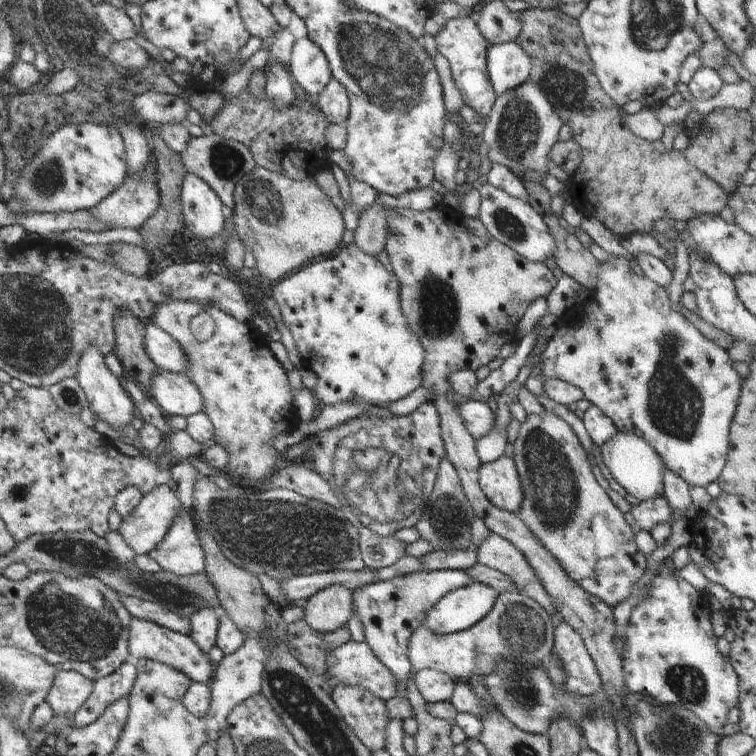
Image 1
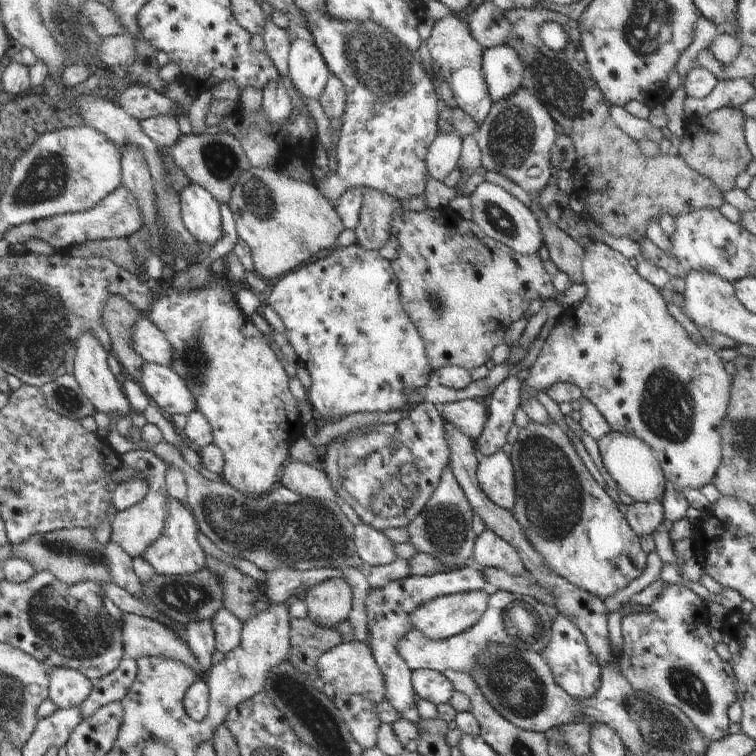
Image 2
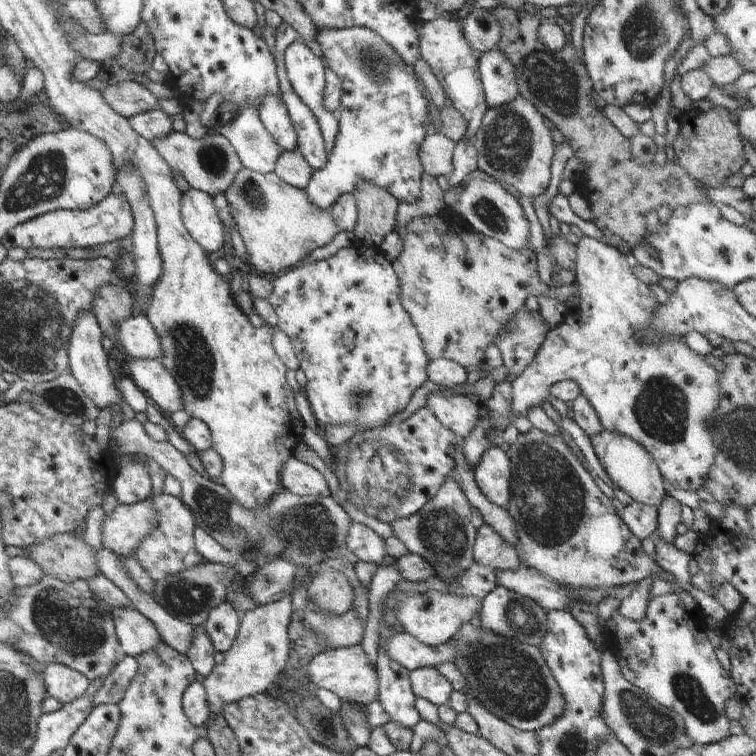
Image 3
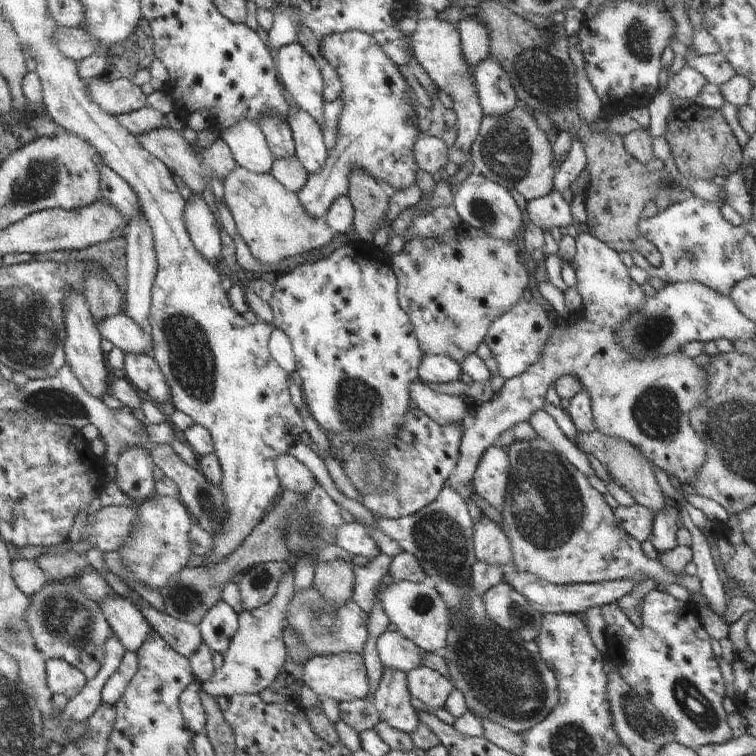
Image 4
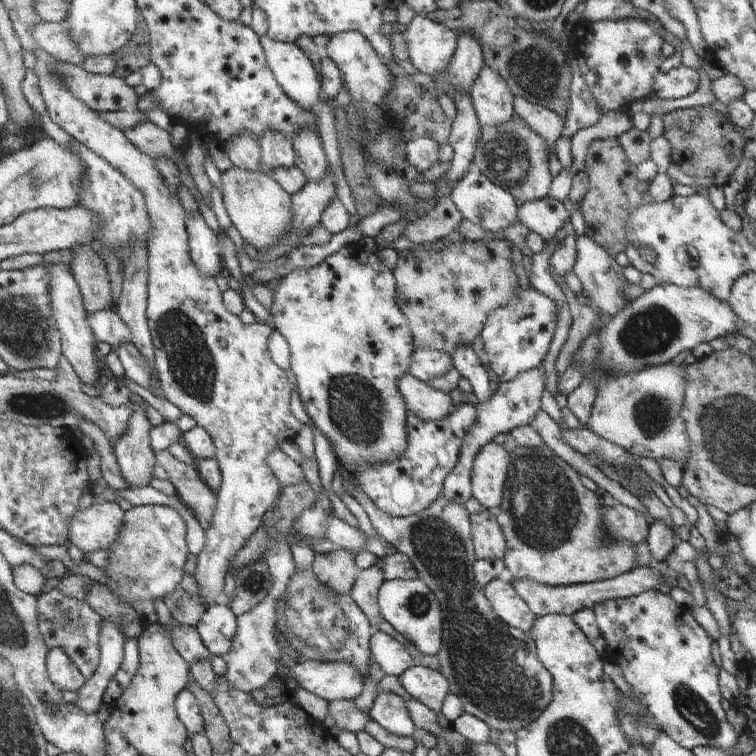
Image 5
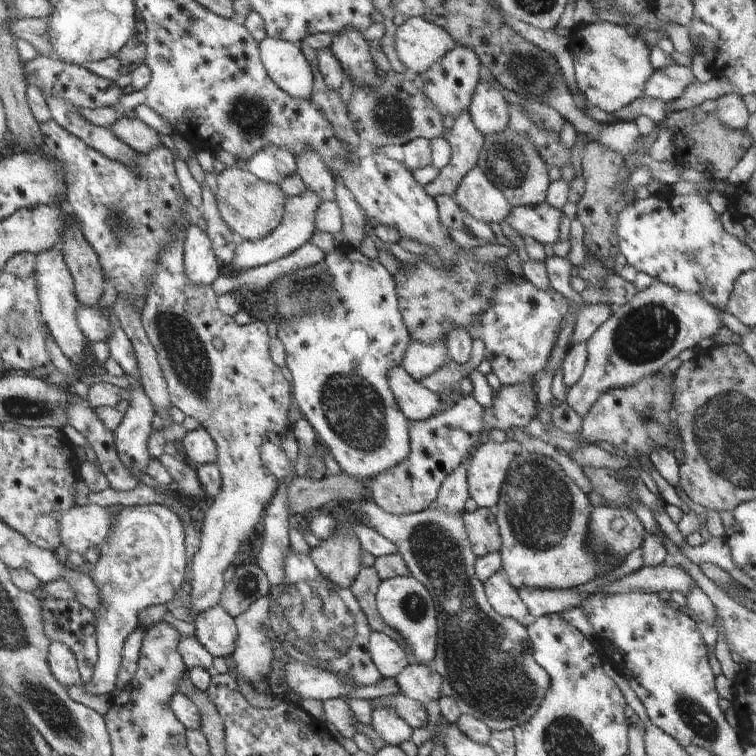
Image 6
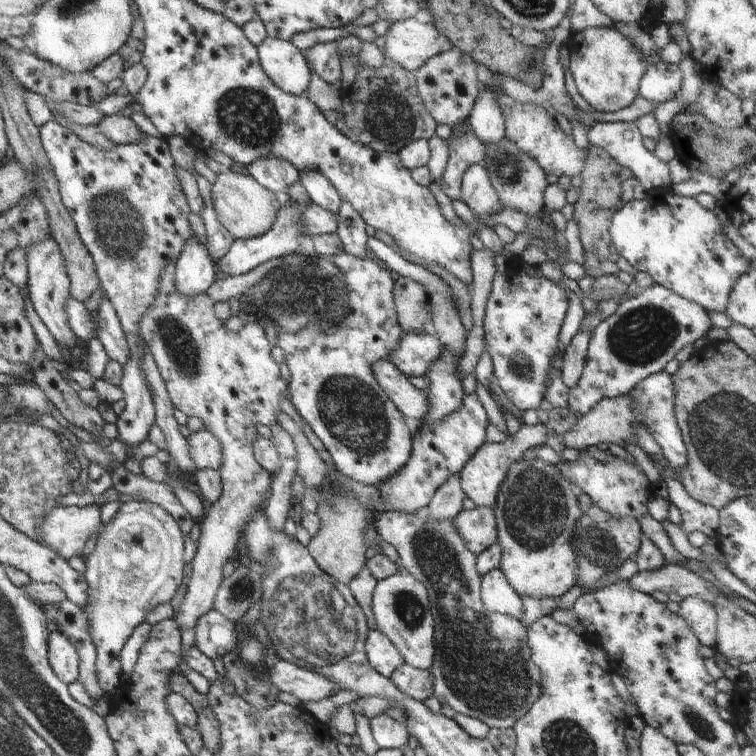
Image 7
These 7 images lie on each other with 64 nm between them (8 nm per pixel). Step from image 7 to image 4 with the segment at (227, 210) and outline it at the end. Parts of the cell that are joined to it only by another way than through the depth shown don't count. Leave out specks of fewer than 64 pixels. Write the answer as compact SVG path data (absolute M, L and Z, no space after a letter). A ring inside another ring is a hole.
M240 166L236 167L224 180L224 202L231 212L237 232L248 245L250 252L262 264L278 264L288 256L306 254L314 249L329 246L335 232L323 218L311 217L301 205L298 195L281 185L272 173L253 173Z

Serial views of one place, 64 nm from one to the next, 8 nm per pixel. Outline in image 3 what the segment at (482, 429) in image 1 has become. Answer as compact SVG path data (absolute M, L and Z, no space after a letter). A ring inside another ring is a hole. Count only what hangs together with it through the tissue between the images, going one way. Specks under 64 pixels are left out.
M436 392L428 396L426 403L435 417L459 437L467 437L483 417L484 407L466 396L438 396Z

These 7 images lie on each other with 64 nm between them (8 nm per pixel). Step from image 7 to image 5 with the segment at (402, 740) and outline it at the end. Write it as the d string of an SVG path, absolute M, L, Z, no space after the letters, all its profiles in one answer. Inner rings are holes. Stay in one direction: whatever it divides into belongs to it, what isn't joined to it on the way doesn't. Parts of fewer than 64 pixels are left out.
M394 692L378 693L369 715L374 722L385 728L387 733L403 737L412 737L415 734L417 726L409 717L405 701Z

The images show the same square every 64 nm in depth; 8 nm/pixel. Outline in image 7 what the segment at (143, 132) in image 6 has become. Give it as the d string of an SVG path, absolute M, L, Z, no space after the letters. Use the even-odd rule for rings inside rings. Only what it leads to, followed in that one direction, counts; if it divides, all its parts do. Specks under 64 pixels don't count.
M121 113L108 114L97 127L116 145L131 145L143 139L140 127L130 117Z

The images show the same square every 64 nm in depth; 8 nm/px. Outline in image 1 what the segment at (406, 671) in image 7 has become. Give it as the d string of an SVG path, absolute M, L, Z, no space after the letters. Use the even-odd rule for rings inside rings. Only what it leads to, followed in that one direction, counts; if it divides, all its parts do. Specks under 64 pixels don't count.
M421 669L415 674L415 683L425 702L448 702L453 695L455 682L451 676L436 669Z

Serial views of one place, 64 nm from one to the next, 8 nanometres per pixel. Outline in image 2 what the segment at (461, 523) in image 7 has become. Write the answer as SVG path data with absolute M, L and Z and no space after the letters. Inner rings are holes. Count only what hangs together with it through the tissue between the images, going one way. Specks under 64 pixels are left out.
M488 528L475 538L472 560L479 568L497 568L515 577L525 574L518 551Z

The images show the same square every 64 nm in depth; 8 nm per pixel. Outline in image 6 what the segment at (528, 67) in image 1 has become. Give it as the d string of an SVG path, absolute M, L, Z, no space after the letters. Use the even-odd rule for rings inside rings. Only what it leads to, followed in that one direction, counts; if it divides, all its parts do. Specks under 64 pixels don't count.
M480 79L468 112L482 135L494 134L509 126L509 101L488 79Z

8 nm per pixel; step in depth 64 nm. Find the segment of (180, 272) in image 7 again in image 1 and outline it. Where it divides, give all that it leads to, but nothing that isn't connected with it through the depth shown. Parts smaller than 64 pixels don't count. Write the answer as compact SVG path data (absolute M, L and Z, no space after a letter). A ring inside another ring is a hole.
M186 173L180 190L180 202L183 222L190 233L204 238L223 234L224 204L203 178Z

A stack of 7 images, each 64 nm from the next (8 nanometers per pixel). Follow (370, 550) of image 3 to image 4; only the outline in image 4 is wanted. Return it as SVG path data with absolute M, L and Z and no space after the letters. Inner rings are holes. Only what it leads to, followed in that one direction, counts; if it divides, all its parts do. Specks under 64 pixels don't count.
M356 521L339 526L335 535L335 544L344 548L353 557L366 556L375 559L382 553L366 527Z

